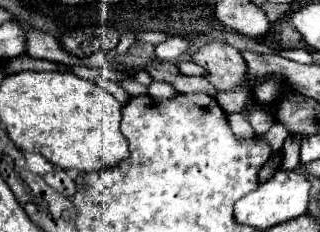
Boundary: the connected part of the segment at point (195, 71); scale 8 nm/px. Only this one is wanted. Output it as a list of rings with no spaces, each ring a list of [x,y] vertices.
[[[188,60],[180,62],[180,64],[178,64],[178,70],[180,70],[180,74],[184,74],[184,76],[206,76],[202,66],[198,66],[198,64],[194,64],[194,62],[188,62]]]

